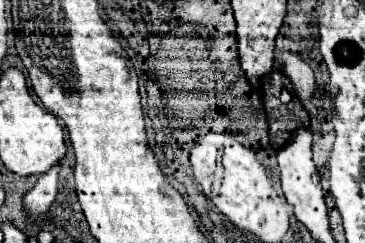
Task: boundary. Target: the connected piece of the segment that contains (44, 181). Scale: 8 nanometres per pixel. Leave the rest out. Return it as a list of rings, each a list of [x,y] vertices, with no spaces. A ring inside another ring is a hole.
[[[58,165],[38,177],[36,185],[24,197],[24,205],[30,215],[38,215],[50,209],[56,197],[56,181],[58,181]]]

